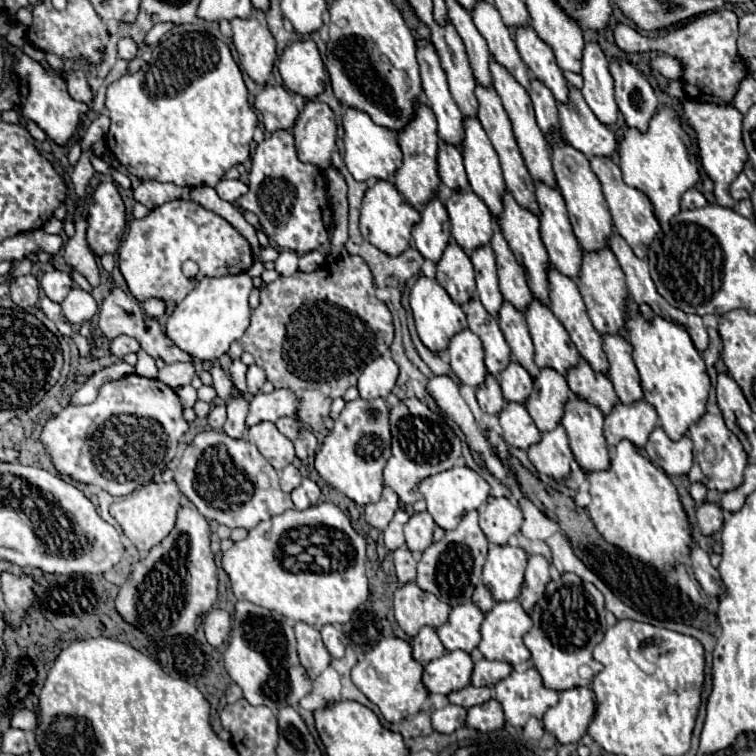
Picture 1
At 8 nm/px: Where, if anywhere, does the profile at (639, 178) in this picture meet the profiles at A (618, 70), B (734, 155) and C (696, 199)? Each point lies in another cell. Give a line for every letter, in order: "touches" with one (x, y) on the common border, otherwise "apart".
A: touches (647, 126)
B: touches (698, 160)
C: touches (684, 193)

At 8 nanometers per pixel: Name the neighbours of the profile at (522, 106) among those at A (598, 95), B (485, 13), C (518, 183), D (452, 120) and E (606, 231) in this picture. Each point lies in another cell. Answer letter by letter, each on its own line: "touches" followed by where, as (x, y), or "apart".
A: apart
B: touches (510, 74)
C: touches (513, 134)
D: apart
E: touches (551, 165)

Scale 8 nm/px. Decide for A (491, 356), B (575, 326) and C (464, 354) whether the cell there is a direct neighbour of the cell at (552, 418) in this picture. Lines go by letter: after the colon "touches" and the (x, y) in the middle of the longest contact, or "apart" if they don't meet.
A: apart
B: apart
C: apart

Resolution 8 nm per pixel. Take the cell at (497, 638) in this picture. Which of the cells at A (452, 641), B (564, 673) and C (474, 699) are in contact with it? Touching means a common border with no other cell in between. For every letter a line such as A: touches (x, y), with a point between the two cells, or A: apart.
A: touches (479, 630)
B: touches (524, 635)
C: apart

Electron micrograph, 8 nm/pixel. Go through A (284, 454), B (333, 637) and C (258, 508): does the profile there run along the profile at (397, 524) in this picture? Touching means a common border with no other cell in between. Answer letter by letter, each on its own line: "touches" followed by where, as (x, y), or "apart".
A: apart
B: apart
C: apart

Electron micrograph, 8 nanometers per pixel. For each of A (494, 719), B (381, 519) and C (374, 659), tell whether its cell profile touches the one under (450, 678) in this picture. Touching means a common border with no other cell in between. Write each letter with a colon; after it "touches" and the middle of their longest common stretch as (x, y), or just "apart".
A: apart
B: apart
C: touches (422, 682)

